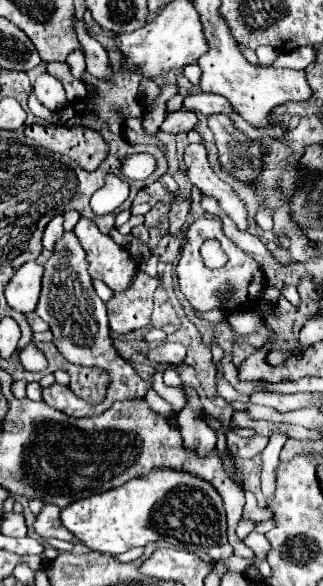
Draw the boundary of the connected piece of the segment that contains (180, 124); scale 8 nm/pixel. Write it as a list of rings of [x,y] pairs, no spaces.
[[[178,110],[172,112],[160,126],[160,130],[170,132],[170,134],[178,134],[178,132],[190,132],[194,126],[198,124],[198,118],[194,112],[188,110]]]

